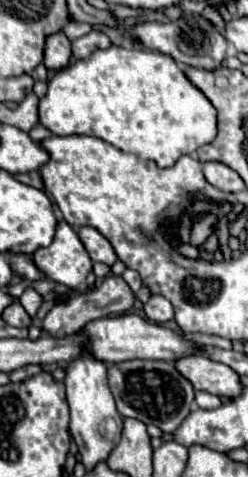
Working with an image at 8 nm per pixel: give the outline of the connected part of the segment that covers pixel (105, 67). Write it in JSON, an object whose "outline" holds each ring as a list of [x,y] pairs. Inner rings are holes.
{"outline":[[[118,48],[96,50],[88,60],[76,60],[60,70],[50,82],[48,92],[38,106],[40,124],[56,136],[90,134],[106,140],[122,152],[138,154],[140,158],[156,162],[158,168],[170,168],[184,154],[196,152],[216,136],[216,110],[210,100],[190,84],[182,68],[166,54],[148,48]]]}

